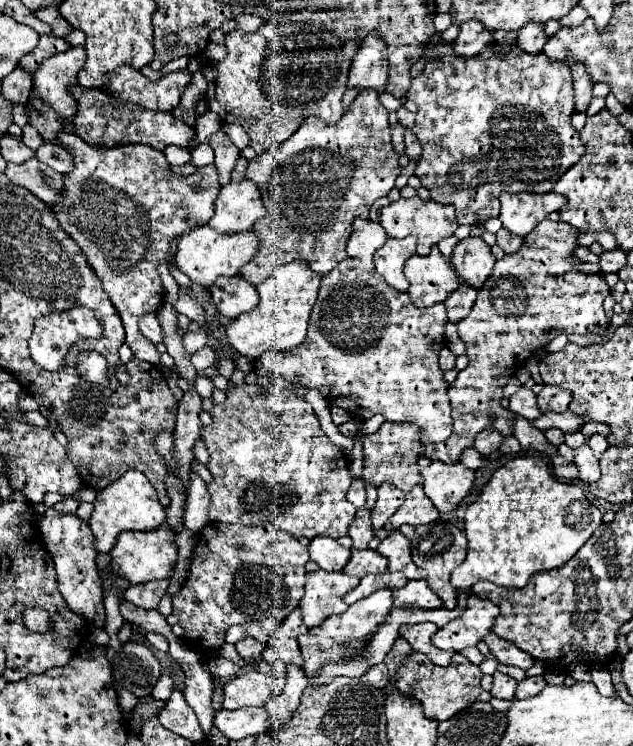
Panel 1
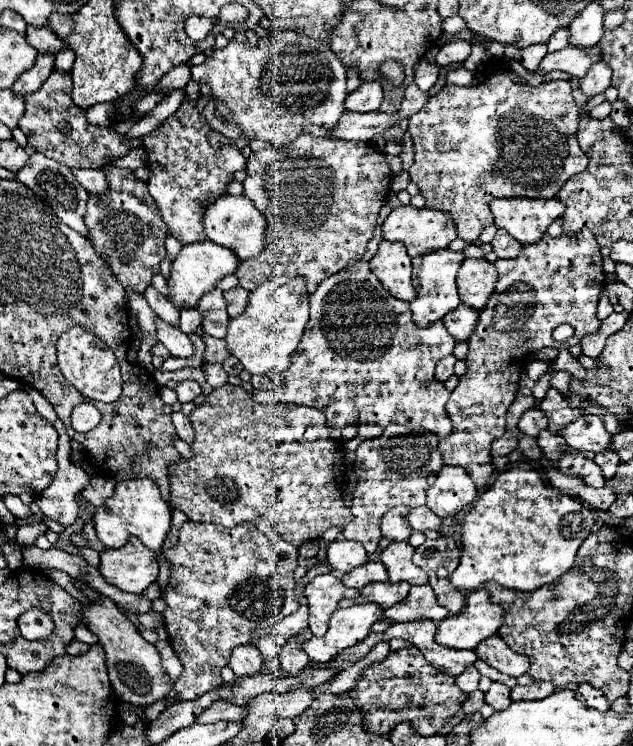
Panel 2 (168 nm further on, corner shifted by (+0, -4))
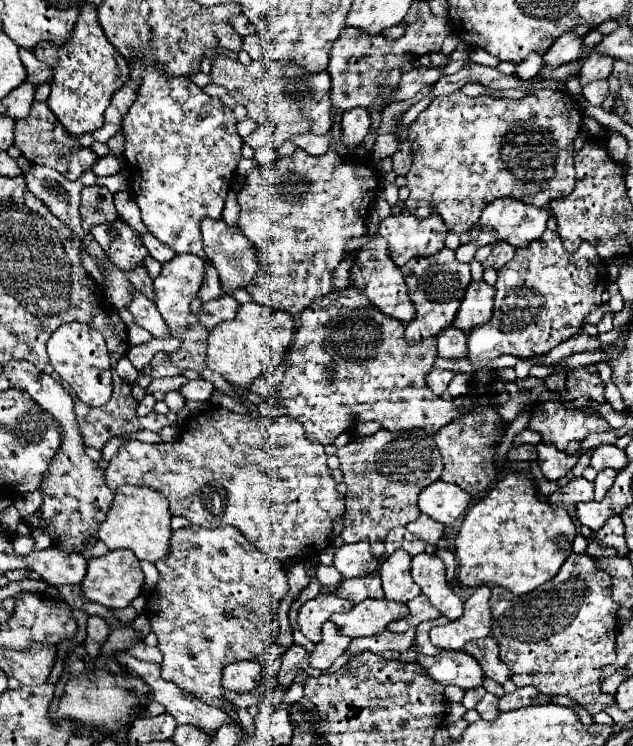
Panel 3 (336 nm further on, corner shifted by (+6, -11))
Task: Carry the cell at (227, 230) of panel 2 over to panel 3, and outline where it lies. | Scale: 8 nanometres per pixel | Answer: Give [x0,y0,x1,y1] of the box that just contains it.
[202,219,258,295]

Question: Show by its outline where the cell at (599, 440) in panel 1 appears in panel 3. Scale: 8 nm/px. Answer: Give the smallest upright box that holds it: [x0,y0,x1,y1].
[594,469,616,501]

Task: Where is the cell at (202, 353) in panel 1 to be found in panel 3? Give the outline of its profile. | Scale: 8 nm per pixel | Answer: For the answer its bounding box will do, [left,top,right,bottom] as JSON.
[128,287,168,339]

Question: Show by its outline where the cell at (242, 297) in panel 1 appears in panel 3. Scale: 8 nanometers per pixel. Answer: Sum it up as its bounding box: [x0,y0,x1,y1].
[198,295,238,329]

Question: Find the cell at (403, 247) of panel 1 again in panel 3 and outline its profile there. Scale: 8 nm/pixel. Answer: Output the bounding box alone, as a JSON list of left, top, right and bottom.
[350,237,416,323]

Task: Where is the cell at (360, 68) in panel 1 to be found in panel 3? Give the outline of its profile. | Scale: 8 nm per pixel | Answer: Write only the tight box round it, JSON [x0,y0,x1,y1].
[342,107,370,149]

